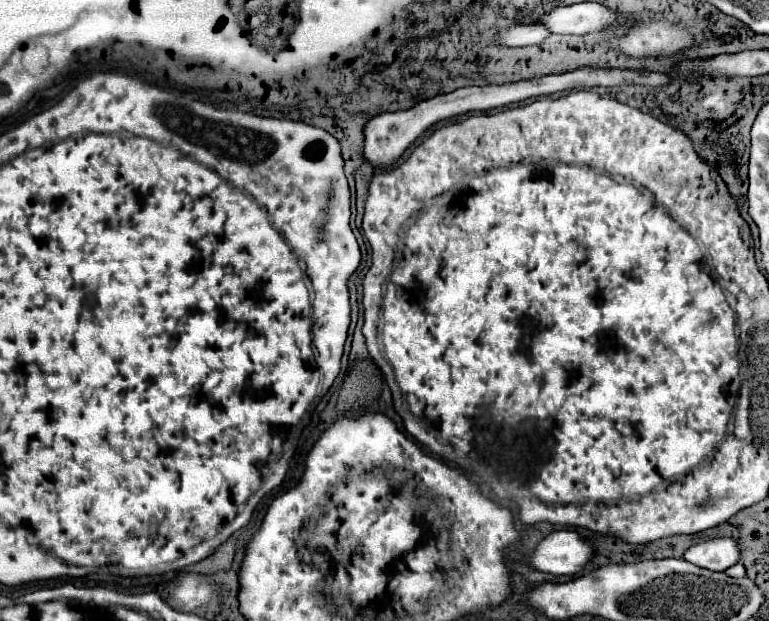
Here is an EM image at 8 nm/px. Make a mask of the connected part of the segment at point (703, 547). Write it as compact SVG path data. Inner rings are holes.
M724 536L724 538L714 538L690 546L684 558L700 568L724 572L726 568L740 562L740 554L742 554L740 542L734 540L732 536Z

